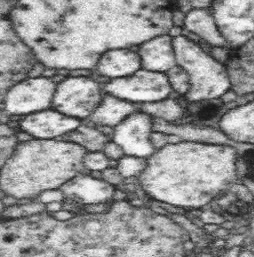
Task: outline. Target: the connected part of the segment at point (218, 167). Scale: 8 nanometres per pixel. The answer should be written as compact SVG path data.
M179 141L156 149L147 160L147 165L137 178L146 191L148 200L164 201L178 208L200 209L209 206L212 199L238 182L238 152L229 145Z

